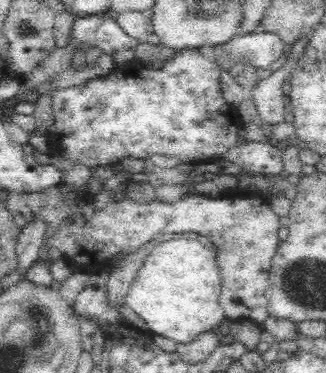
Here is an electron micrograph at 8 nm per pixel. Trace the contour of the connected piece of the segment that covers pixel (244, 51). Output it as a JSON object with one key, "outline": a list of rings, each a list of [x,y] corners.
{"outline":[[[264,31],[248,36],[236,35],[229,42],[214,46],[213,50],[218,56],[219,66],[224,70],[228,70],[230,64],[238,62],[240,58],[263,69],[276,62],[287,47],[278,34]]]}

